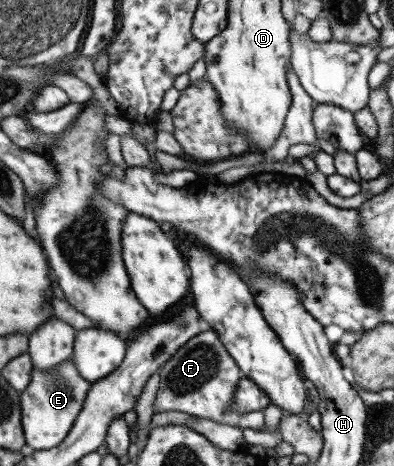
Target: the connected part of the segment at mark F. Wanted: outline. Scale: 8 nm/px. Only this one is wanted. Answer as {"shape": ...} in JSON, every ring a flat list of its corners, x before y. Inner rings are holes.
{"shape":[[212,330,198,333,188,339,158,371,159,386,152,401,154,413,178,411,217,423,228,423,240,429,260,430,264,427,261,411,246,412,246,414,228,412,232,405,234,389,242,374]]}

